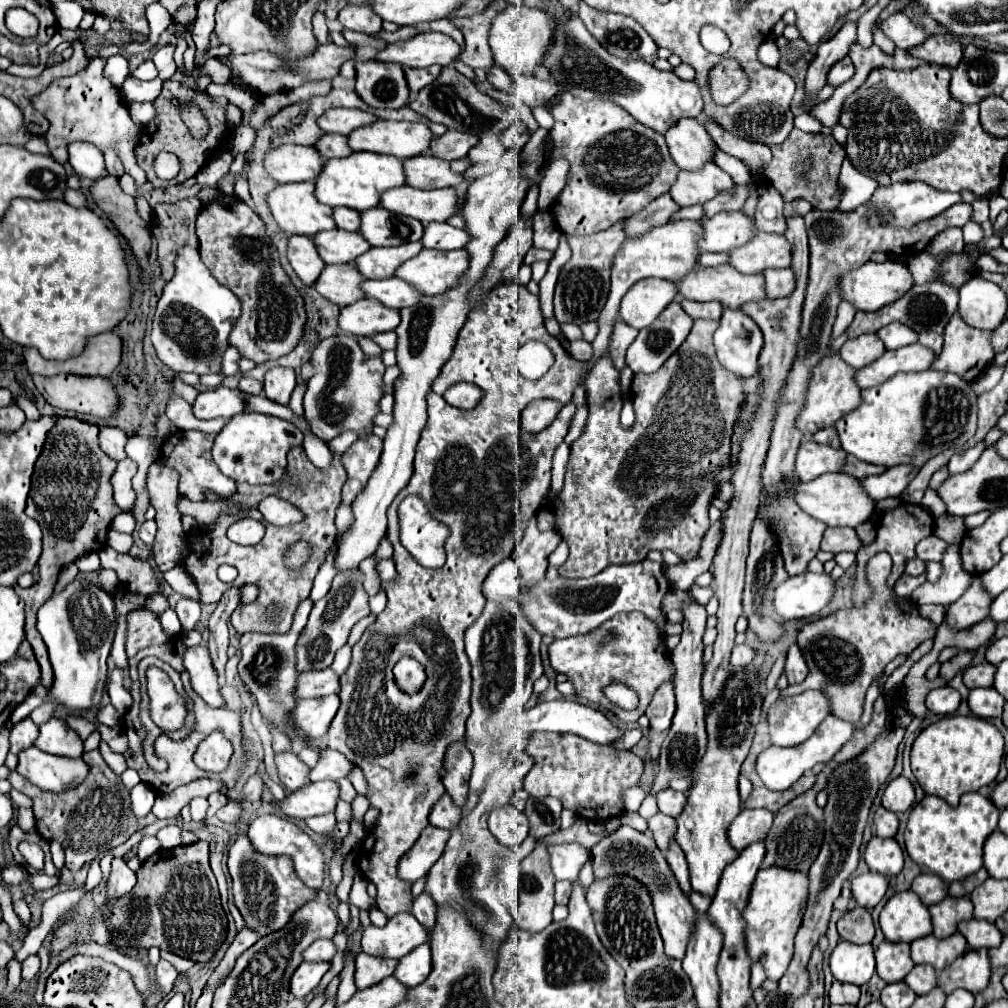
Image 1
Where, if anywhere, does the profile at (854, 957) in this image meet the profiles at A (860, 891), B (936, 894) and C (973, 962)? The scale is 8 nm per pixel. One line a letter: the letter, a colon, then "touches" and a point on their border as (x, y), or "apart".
A: apart
B: apart
C: apart

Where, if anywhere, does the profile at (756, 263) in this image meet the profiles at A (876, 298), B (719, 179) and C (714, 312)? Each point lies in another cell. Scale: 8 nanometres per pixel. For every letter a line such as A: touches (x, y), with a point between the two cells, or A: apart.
A: apart
B: apart
C: apart

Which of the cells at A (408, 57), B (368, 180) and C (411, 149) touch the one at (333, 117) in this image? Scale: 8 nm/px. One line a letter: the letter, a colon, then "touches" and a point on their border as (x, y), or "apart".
A: apart
B: apart
C: touches (363, 125)

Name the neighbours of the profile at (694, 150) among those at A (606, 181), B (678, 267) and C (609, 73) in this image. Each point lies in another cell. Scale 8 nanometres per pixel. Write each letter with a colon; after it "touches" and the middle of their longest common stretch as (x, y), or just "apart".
A: touches (670, 153)
B: apart
C: touches (678, 121)

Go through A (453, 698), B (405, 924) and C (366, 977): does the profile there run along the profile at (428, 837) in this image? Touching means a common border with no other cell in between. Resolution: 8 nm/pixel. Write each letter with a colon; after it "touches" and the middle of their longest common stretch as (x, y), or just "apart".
A: touches (405, 854)
B: apart
C: apart

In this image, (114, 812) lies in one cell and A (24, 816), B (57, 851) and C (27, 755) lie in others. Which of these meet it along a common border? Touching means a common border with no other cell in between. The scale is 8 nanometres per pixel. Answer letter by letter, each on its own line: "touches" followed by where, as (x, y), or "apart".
A: touches (34, 816)
B: touches (63, 850)
C: touches (50, 791)

